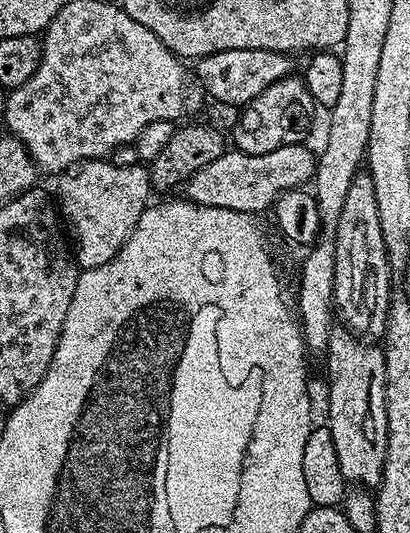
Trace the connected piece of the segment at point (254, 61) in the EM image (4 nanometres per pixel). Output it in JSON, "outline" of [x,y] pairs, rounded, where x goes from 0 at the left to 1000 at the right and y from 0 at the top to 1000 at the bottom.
{"outline":[[[541,94],[476,114],[473,143],[495,171],[505,178],[510,173],[532,193],[593,199],[629,184],[649,161],[668,161],[668,154],[715,141],[712,113],[705,99],[668,94]]]}

